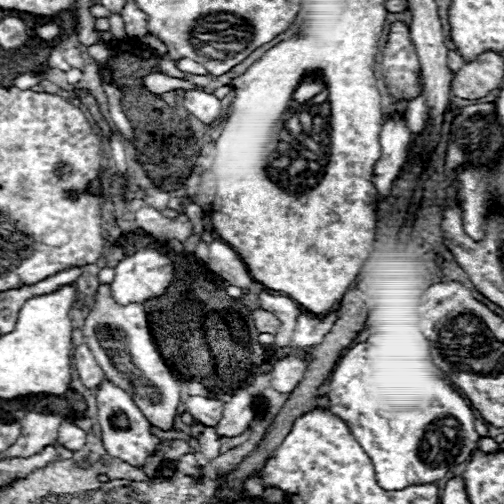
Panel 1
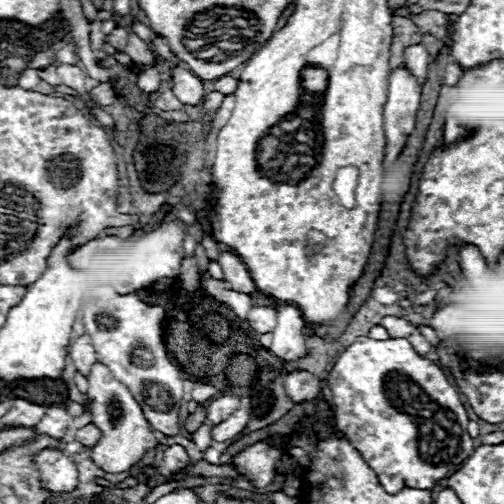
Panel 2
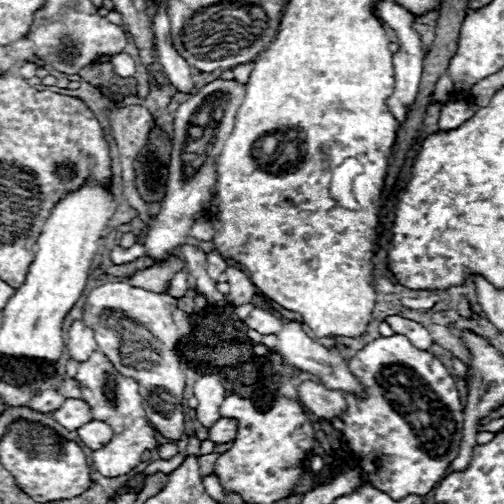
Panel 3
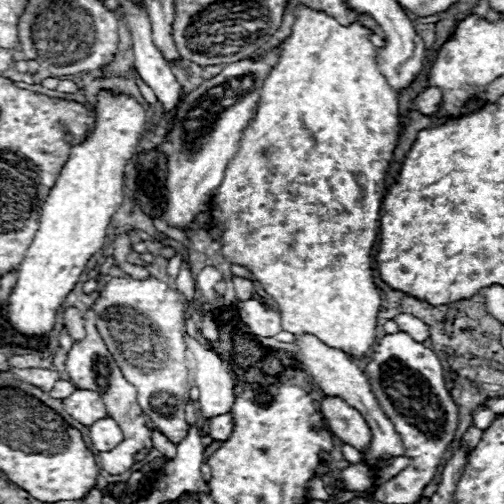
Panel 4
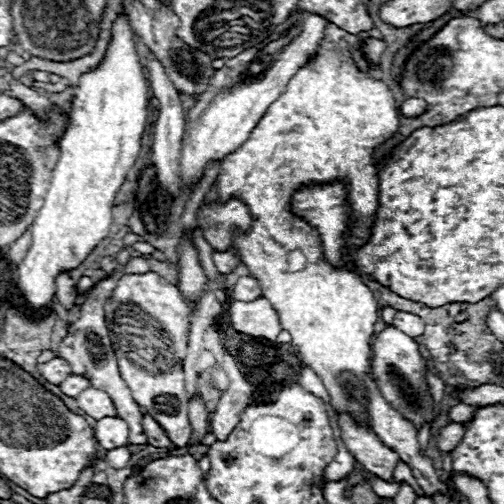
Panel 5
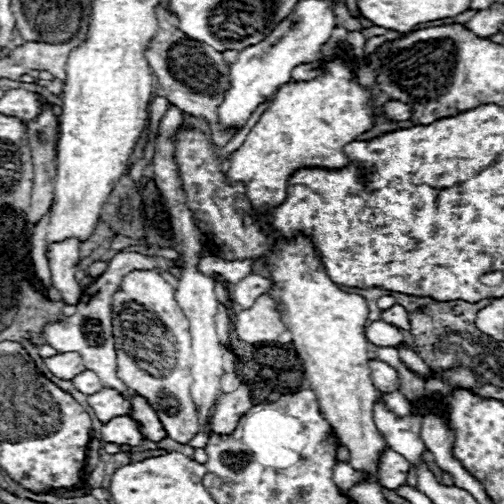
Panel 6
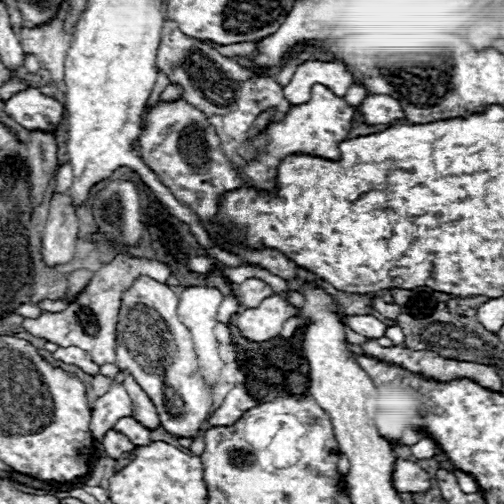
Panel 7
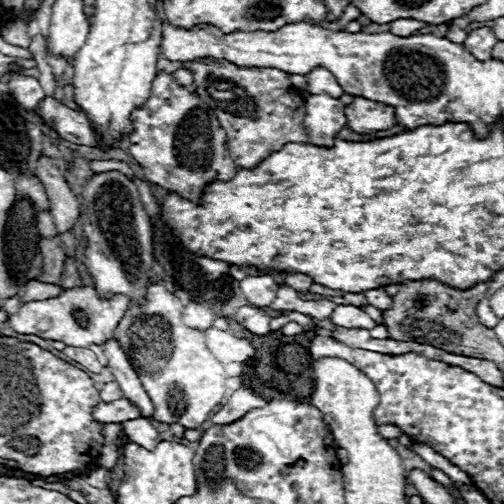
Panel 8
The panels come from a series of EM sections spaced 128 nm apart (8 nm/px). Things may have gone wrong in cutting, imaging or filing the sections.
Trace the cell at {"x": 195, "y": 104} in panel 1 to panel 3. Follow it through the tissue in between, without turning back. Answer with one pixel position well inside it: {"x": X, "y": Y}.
{"x": 178, "y": 70}

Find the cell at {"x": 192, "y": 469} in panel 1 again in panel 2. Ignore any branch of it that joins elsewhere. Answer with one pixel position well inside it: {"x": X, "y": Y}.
{"x": 176, "y": 459}

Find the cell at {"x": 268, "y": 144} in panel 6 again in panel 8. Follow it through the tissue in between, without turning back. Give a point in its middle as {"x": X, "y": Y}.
{"x": 325, "y": 116}

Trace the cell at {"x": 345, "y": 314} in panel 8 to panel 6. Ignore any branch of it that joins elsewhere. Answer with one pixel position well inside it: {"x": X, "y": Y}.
{"x": 382, "y": 335}

